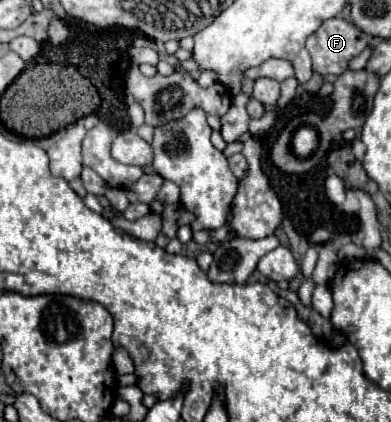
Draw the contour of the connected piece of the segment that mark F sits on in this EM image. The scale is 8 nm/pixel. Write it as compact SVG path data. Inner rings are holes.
M343 18L325 20L317 32L307 38L307 50L313 58L313 72L343 74L349 62L363 52L369 36Z

